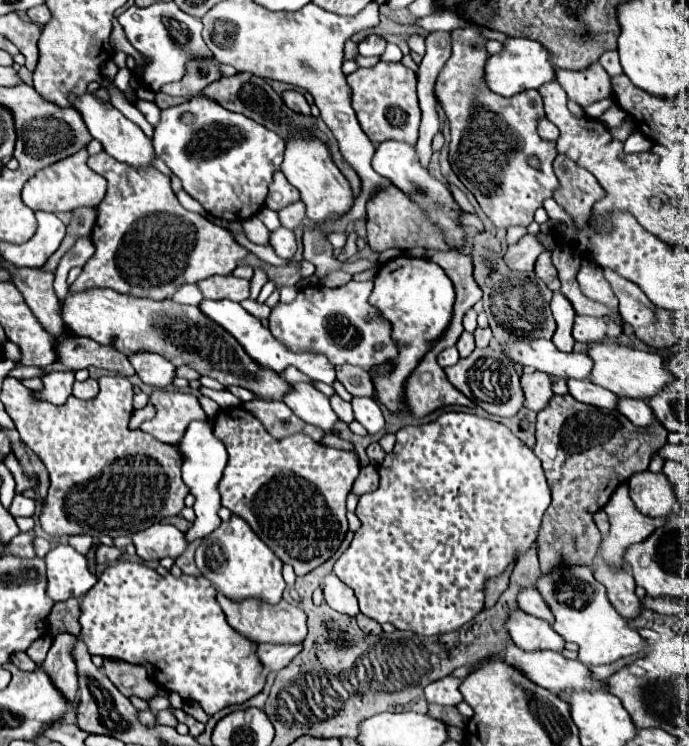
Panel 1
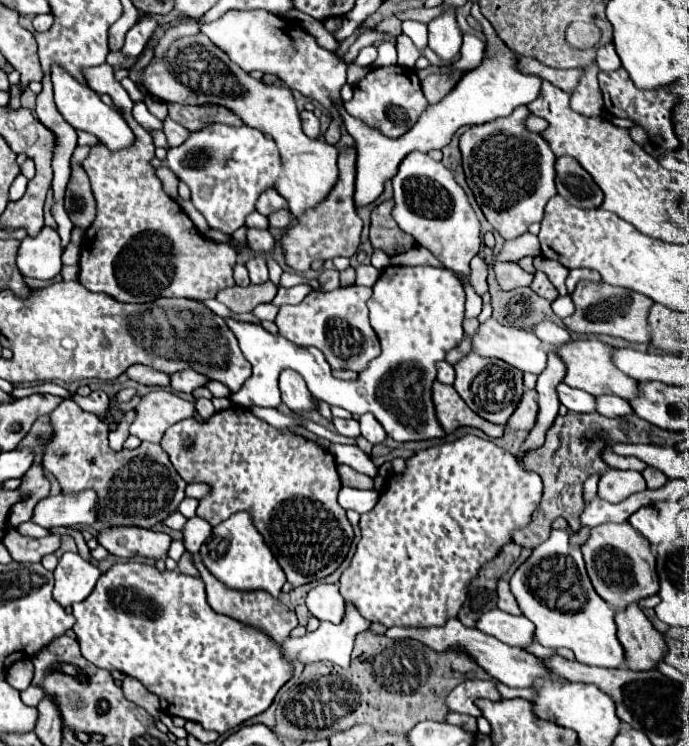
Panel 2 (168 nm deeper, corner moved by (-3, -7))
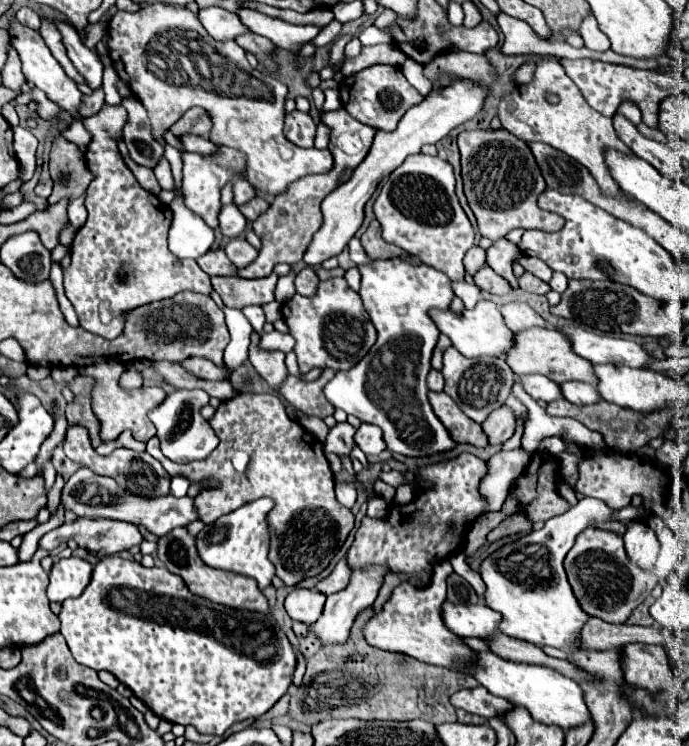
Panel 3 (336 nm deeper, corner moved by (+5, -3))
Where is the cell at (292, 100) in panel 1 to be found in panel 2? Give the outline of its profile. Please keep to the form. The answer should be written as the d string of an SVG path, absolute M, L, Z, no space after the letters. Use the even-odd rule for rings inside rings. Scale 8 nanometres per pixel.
M301 111L301 123L303 123L305 135L309 135L309 137L319 135L319 119L311 111Z

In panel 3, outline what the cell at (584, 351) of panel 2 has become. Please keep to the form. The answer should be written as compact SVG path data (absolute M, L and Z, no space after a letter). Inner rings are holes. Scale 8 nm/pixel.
M531 327L517 331L513 335L513 347L505 355L507 365L511 367L513 373L539 373L549 377L555 383L565 383L565 381L585 381L593 385L593 365L587 359L581 359L579 355L573 355L569 341L557 331L557 329L541 329L541 327Z

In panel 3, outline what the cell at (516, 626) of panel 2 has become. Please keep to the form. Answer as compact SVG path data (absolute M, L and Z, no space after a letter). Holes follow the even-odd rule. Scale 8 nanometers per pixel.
M443 601L441 617L445 627L459 637L487 637L497 631L497 615L485 605L463 605Z

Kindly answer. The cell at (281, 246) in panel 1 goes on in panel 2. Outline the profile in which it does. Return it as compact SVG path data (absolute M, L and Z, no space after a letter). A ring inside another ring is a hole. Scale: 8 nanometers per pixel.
M249 229L247 241L255 253L271 253L277 243L269 231L257 231L257 229Z

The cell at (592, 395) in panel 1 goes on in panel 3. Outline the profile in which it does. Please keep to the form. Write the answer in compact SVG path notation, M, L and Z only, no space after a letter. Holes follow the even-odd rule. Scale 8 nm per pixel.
M517 375L515 377L517 383L523 385L523 389L533 397L533 399L543 399L543 401L553 401L553 399L561 399L561 389L557 383L553 383L551 379L545 379L543 375Z

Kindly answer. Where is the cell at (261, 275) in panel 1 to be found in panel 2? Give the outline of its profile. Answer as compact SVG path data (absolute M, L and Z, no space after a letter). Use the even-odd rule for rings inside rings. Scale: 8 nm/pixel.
M261 257L251 259L251 261L247 261L245 267L249 269L251 283L265 283L265 281L269 281L269 271L267 271L265 259L261 259Z

